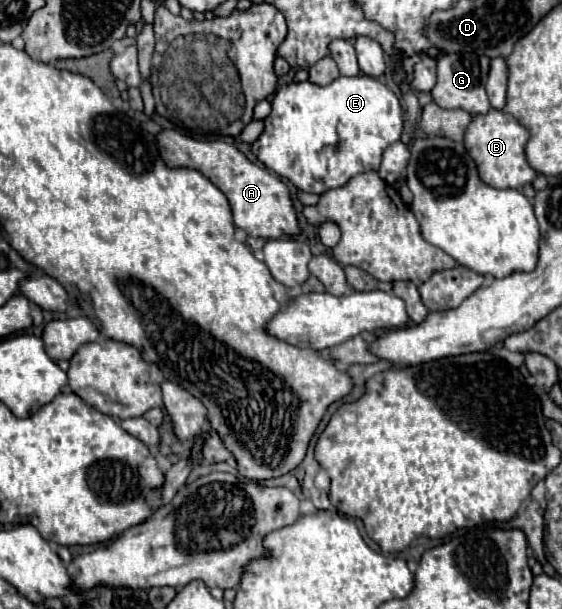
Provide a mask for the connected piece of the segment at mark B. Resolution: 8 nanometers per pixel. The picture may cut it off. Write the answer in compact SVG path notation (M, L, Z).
M489 109L487 115L473 115L465 131L465 147L479 169L483 183L495 189L521 189L525 183L535 179L535 171L525 159L525 145L529 141L529 131L513 117L499 109Z

